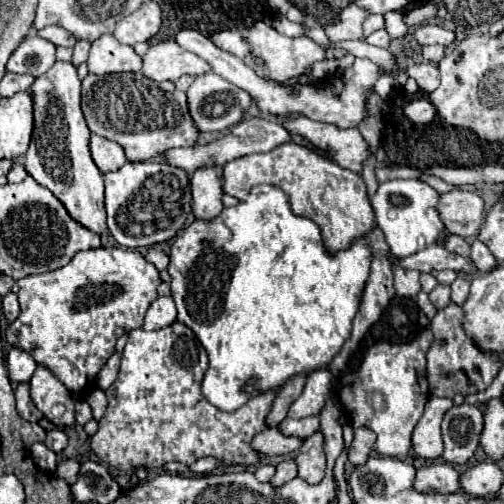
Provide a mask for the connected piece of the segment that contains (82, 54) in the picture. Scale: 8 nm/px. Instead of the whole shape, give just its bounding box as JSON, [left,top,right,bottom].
[72,40,90,68]

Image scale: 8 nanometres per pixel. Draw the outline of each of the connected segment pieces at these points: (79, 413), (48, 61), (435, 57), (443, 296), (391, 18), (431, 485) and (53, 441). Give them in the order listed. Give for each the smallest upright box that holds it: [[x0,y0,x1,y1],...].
[[76,400,92,426],[6,36,56,78],[422,46,444,62],[430,284,452,310],[384,10,408,40],[414,464,460,494],[44,430,68,454]]

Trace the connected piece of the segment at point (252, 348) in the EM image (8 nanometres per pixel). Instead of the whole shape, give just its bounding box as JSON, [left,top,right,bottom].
[168,186,370,412]

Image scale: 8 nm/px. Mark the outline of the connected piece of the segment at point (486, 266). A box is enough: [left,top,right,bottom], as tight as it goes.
[470,238,496,272]

